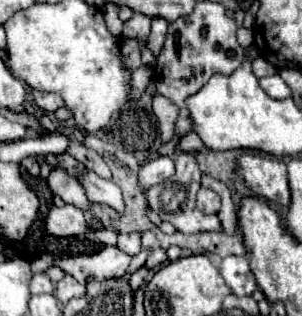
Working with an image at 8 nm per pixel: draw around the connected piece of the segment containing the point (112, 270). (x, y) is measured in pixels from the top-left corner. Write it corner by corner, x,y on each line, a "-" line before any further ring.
103,247
99,253
93,255
57,259
55,265
59,265
65,273
71,273
79,283
83,283
87,275
95,275
97,279
121,277
127,273
131,259
133,257
123,253
119,247

